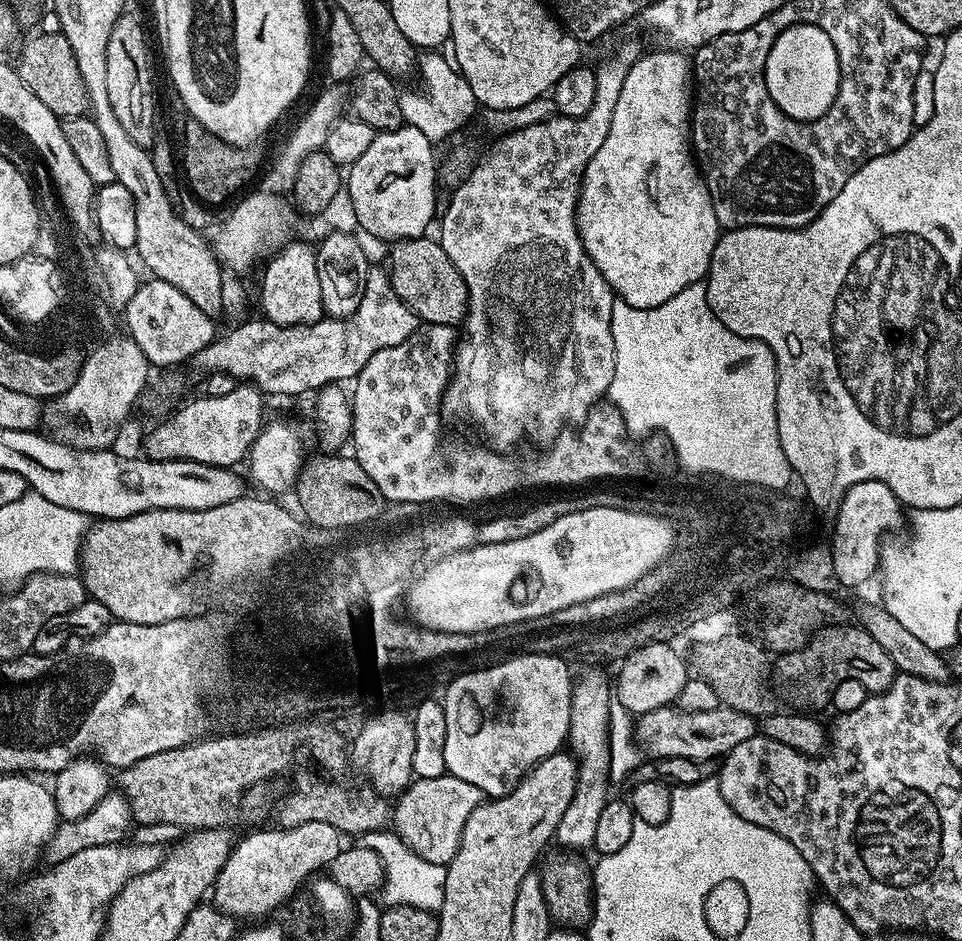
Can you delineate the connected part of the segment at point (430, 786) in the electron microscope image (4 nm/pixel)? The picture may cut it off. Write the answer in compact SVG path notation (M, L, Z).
M447 774L438 778L416 778L399 793L391 823L395 833L414 854L427 862L446 866L454 858L454 854L458 854L466 818L470 818L472 811L484 799L485 794L478 790L478 786L470 786L470 782L462 782L462 778Z

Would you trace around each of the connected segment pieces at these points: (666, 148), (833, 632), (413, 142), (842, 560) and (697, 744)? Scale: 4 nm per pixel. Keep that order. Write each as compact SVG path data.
M680 50L659 51L650 53L647 51L645 54L641 54L630 66L630 70L622 82L622 94L618 94L618 102L614 106L610 134L606 134L606 142L602 142L598 154L594 154L594 158L590 158L590 162L586 166L584 177L580 179L580 197L576 203L576 225L580 231L586 254L590 254L594 266L598 266L602 278L606 278L613 293L635 308L662 306L662 302L670 302L670 298L674 298L674 294L682 294L682 290L686 290L686 286L701 283L707 277L710 258L714 254L714 246L722 235L720 223L714 214L712 195L704 181L704 174L701 172L699 164L696 163L690 143L692 139L690 121L694 103L694 73L691 59Z
M833 626L823 628L812 637L811 642L793 652L785 652L774 664L774 684L788 695L789 705L800 710L816 710L832 699L838 682L857 680L866 686L869 694L885 692L898 674L890 655L878 646L874 640L859 626Z
M401 126L390 130L389 132L377 132L374 142L370 142L370 147L362 153L362 158L358 158L358 162L354 162L346 172L346 196L348 192L348 200L352 203L352 212L356 215L356 220L360 223L359 231L361 233L369 232L376 240L388 240L387 242L395 242L406 239L418 239L423 237L428 227L433 227L434 221L438 216L438 208L436 212L436 172L438 176L438 164L436 168L436 156L432 153L434 144L428 140L422 131L411 128L409 126Z
M863 480L844 492L837 510L837 518L831 529L832 542L830 549L833 556L833 568L836 571L836 583L841 589L856 588L868 579L877 575L880 567L880 550L884 535L891 528L896 528L900 523L905 523L906 512L900 500L886 486L886 482L877 480Z
M669 706L639 713L635 721L635 739L640 751L652 760L684 758L707 762L728 755L738 742L746 742L757 735L758 724L753 717L733 708L719 707L705 712L684 712L679 706Z

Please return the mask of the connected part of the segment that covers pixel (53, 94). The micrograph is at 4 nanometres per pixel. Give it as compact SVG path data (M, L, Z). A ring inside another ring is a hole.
M40 32L33 40L26 41L20 52L20 61L15 61L14 67L22 82L26 82L26 86L30 86L35 96L45 106L50 106L56 116L67 118L88 112L88 91L82 82L82 74L78 74L78 62L74 62L70 42L66 42L63 32Z

